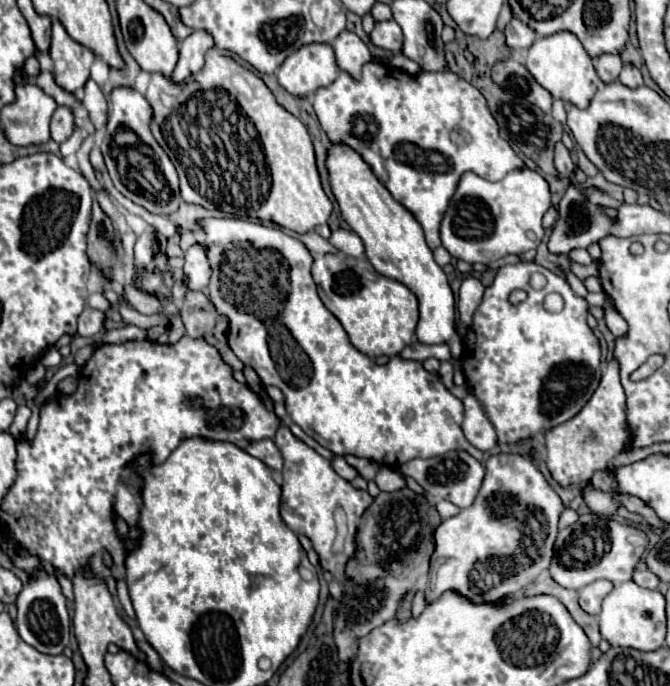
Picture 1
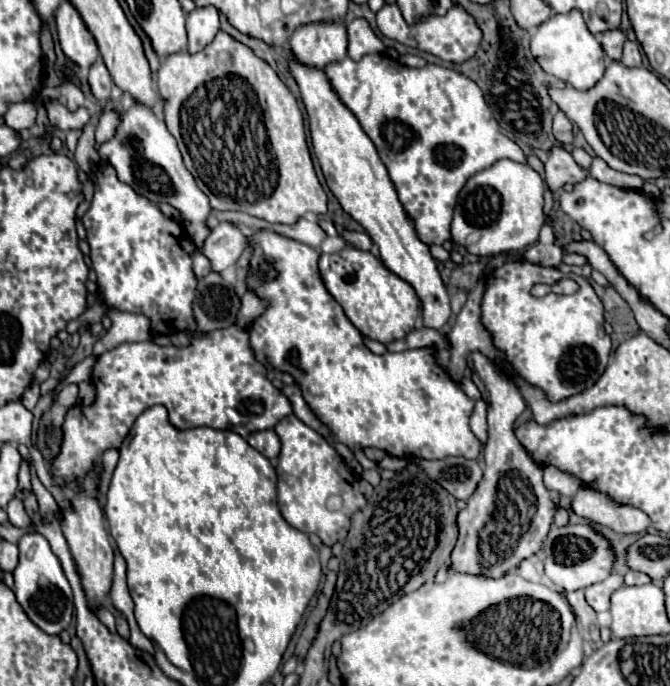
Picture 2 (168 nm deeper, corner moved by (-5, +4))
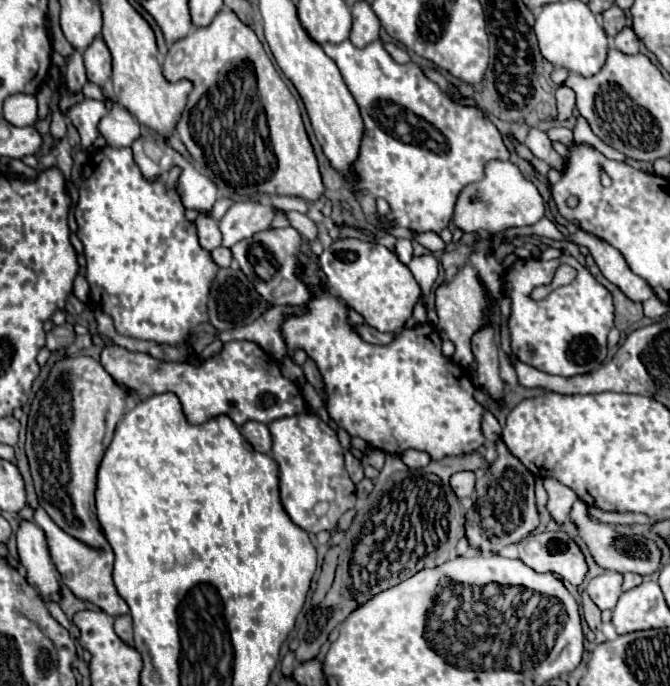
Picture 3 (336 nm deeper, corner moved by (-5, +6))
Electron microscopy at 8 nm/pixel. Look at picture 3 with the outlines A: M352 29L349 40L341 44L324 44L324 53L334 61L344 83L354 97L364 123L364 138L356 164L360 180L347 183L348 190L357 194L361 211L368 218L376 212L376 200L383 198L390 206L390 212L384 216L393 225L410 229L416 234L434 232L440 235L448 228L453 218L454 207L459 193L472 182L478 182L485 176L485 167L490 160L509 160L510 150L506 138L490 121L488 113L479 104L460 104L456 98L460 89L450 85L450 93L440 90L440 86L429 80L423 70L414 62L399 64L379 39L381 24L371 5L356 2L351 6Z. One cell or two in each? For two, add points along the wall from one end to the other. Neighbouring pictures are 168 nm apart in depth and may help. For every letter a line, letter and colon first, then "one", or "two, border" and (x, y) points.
A: two, border (349, 38), (360, 48), (371, 41), (379, 39)

